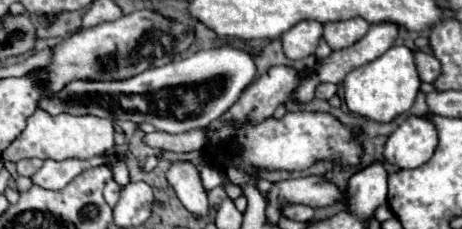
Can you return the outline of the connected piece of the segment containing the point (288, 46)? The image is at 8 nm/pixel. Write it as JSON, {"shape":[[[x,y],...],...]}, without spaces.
{"shape":[[[300,21],[282,35],[284,55],[288,59],[304,59],[312,55],[322,37],[322,25],[316,21]]]}

